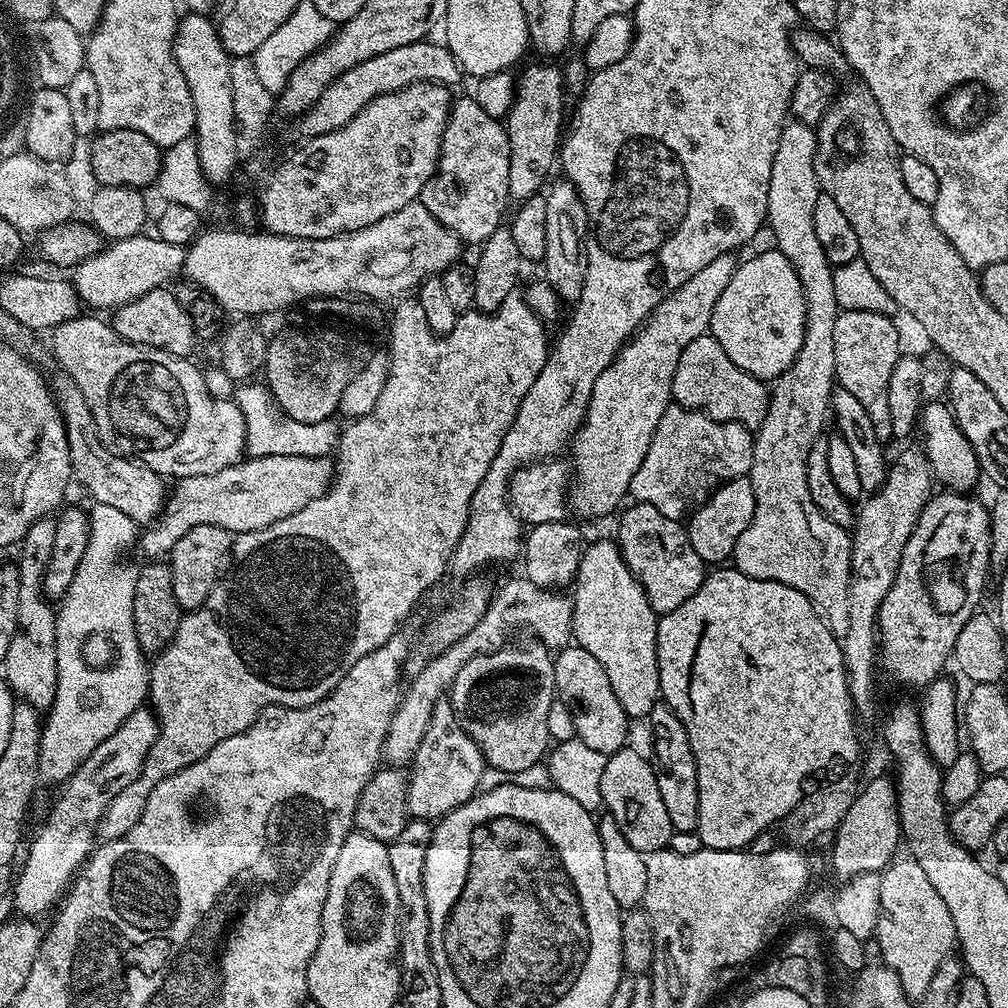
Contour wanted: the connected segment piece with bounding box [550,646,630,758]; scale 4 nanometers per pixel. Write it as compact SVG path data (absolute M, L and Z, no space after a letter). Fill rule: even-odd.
M579 646L561 648L555 656L556 661L550 664L550 679L555 695L572 711L576 739L586 742L590 750L598 750L606 758L624 748L629 743L630 717L622 710L618 698L614 698L610 678L606 678L606 670L602 670L598 658Z

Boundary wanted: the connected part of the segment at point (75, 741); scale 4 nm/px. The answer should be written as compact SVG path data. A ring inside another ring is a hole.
M93 503L90 508L88 521L90 522L90 538L86 546L85 553L82 554L82 562L78 562L78 570L74 574L74 582L70 582L68 593L62 597L61 608L55 609L56 613L56 661L58 662L58 682L56 683L56 697L52 703L52 707L46 716L46 723L43 725L40 734L40 767L39 775L44 776L48 780L57 780L63 782L72 777L78 770L78 766L82 766L82 762L86 758L90 758L90 754L94 754L94 750L98 750L98 746L102 746L102 742L106 742L106 738L110 738L110 734L114 734L114 730L118 730L118 726L122 726L122 722L126 722L126 718L130 718L130 714L138 708L145 707L146 701L150 696L150 664L146 659L146 653L140 649L138 642L138 634L134 630L134 582L135 575L126 569L116 566L116 555L123 548L133 547L134 541L138 536L138 525L126 514L122 514L122 510L114 510L114 506L106 506L105 504Z

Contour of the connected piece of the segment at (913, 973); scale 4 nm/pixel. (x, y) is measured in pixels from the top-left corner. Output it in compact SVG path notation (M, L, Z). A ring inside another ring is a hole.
M911 858L905 860L897 859L893 861L879 877L879 900L880 913L877 916L877 925L874 933L875 940L883 957L885 967L894 969L898 974L900 985L909 999L919 1000L925 994L932 976L936 972L941 962L951 955L952 946L956 944L956 927L950 912L946 909L946 904L942 901L930 880L926 877L926 872Z

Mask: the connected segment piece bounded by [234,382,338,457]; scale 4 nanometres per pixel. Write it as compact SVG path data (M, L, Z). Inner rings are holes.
M244 382L235 389L236 405L244 413L246 426L246 452L254 456L328 456L337 447L338 428L332 420L323 420L317 424L303 424L297 420L280 418L277 422L272 417L273 405L270 403L270 393L263 383Z

